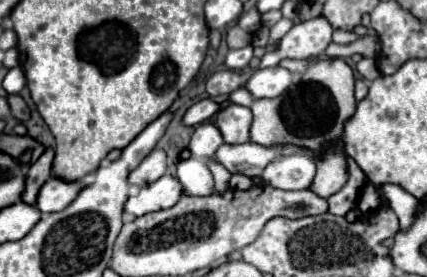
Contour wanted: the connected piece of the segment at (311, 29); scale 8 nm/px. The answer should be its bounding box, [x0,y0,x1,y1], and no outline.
[259,16,333,68]

